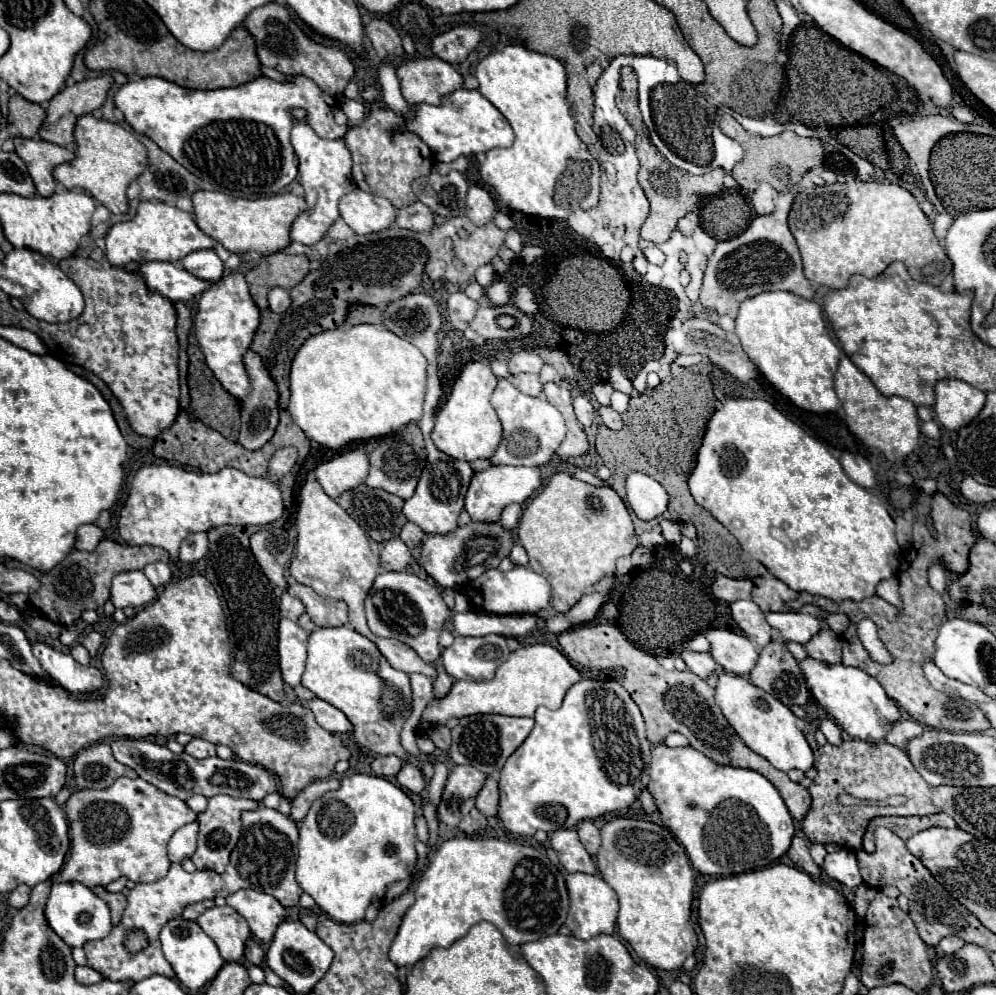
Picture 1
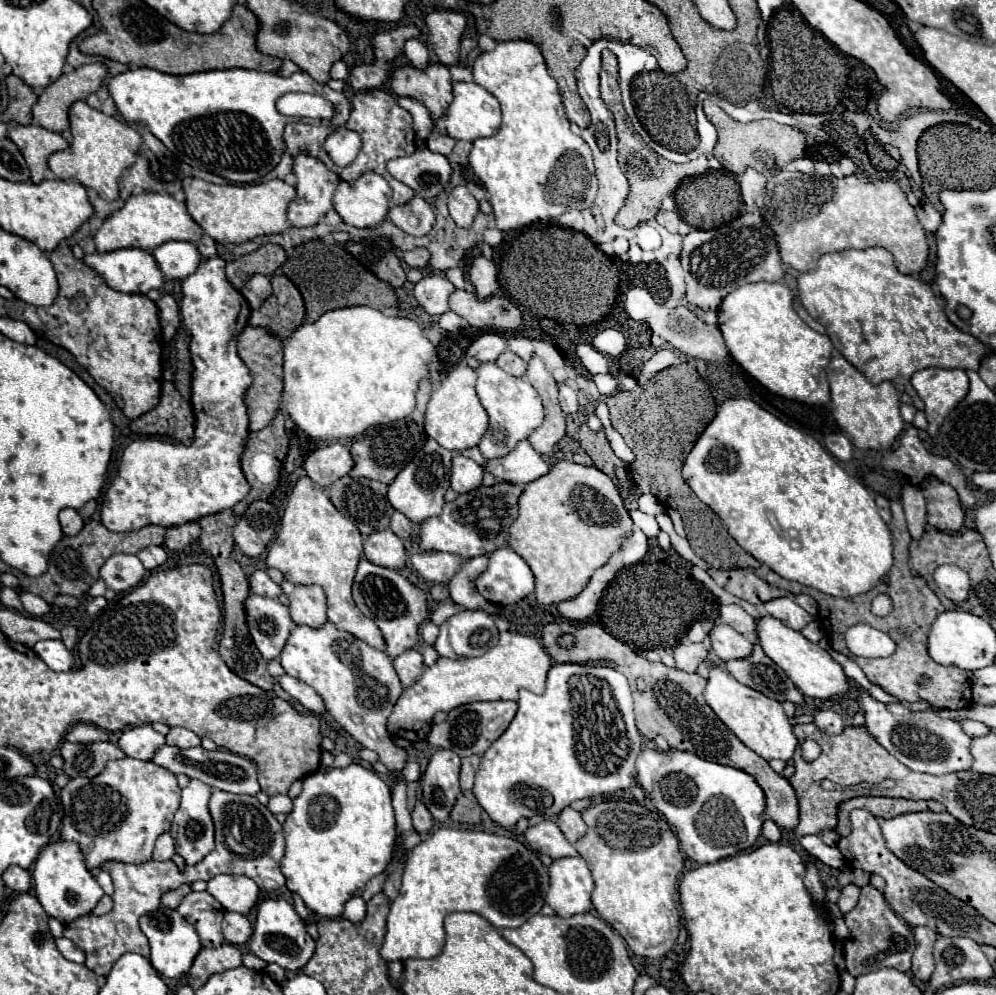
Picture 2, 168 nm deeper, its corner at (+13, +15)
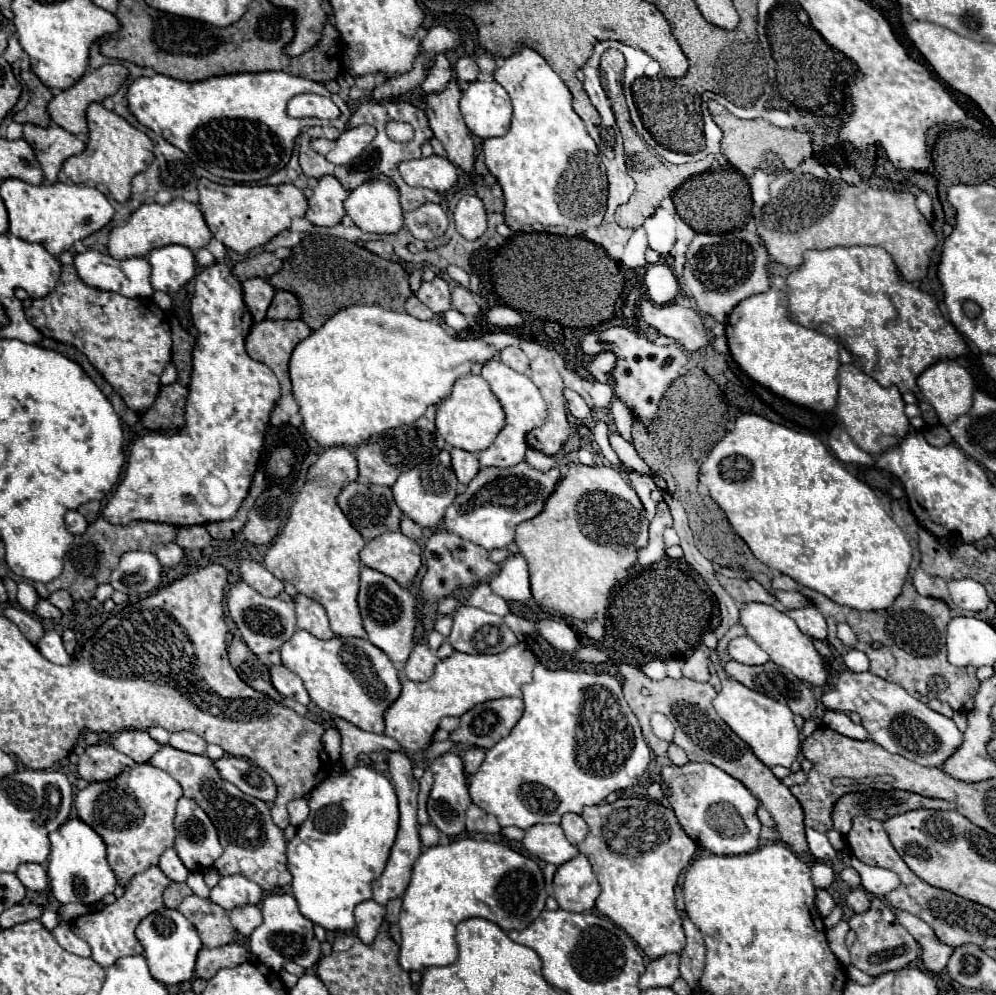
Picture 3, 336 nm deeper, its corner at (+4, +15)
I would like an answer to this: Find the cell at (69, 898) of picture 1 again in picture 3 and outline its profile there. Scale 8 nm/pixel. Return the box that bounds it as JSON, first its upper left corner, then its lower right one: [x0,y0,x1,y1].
[47,817,117,905]

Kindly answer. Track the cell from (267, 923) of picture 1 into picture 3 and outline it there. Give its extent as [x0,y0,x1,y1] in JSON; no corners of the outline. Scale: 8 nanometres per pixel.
[209,875,263,911]

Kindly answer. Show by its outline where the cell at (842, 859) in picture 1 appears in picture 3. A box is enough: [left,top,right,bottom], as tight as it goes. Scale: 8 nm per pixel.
[807,829,837,861]

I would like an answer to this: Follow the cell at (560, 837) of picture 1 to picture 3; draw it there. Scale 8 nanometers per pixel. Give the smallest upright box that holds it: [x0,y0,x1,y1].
[523,825,579,867]

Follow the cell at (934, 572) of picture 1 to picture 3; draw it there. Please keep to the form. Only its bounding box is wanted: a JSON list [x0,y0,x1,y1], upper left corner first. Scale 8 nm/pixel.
[917,359,973,427]

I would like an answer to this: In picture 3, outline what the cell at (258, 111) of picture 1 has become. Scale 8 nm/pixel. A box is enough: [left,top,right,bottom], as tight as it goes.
[127,71,377,183]

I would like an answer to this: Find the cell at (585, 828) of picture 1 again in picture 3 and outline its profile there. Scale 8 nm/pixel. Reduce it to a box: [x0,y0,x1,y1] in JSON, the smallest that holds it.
[561,813,589,845]

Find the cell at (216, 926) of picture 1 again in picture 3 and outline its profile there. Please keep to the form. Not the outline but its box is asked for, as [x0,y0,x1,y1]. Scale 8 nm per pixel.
[179,895,233,947]

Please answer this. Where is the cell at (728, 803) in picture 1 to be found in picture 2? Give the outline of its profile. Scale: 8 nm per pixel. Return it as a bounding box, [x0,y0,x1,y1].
[636,749,766,863]

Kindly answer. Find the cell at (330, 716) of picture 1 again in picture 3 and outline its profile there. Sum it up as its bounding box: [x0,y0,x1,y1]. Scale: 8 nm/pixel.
[271,665,311,705]

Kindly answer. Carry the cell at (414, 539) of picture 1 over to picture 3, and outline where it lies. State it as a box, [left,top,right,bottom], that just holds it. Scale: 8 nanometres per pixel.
[401,515,423,541]

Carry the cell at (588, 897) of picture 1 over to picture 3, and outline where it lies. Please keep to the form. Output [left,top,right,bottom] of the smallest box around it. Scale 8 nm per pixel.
[553,855,599,913]

